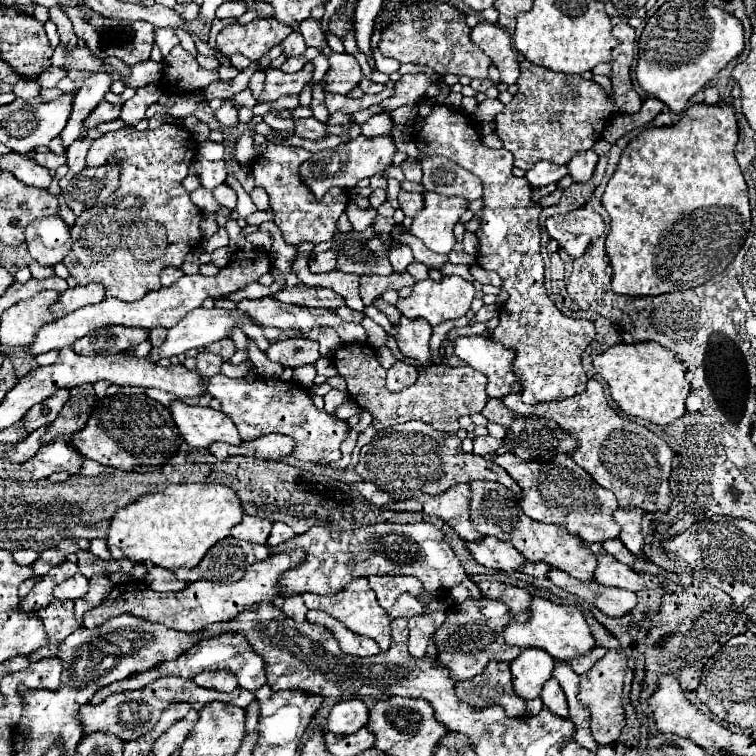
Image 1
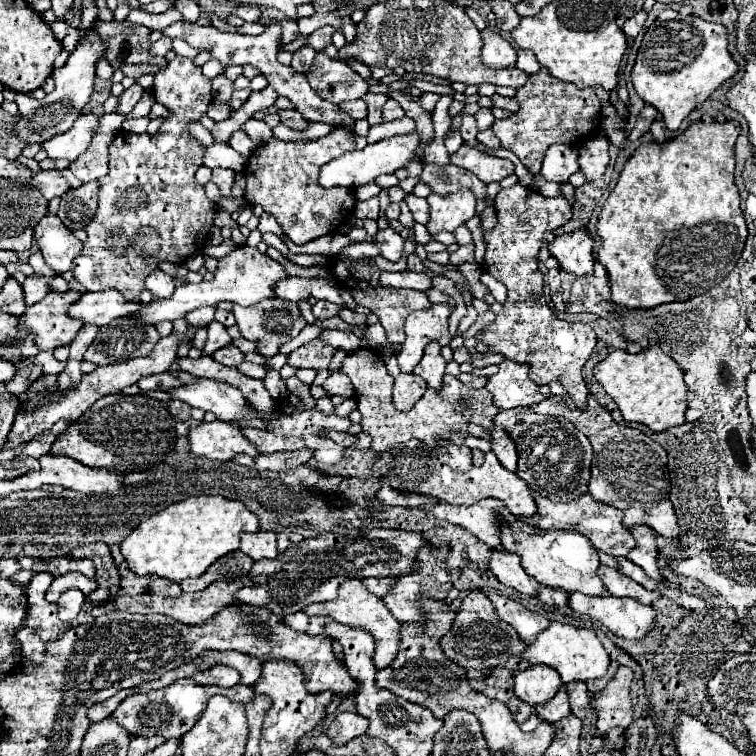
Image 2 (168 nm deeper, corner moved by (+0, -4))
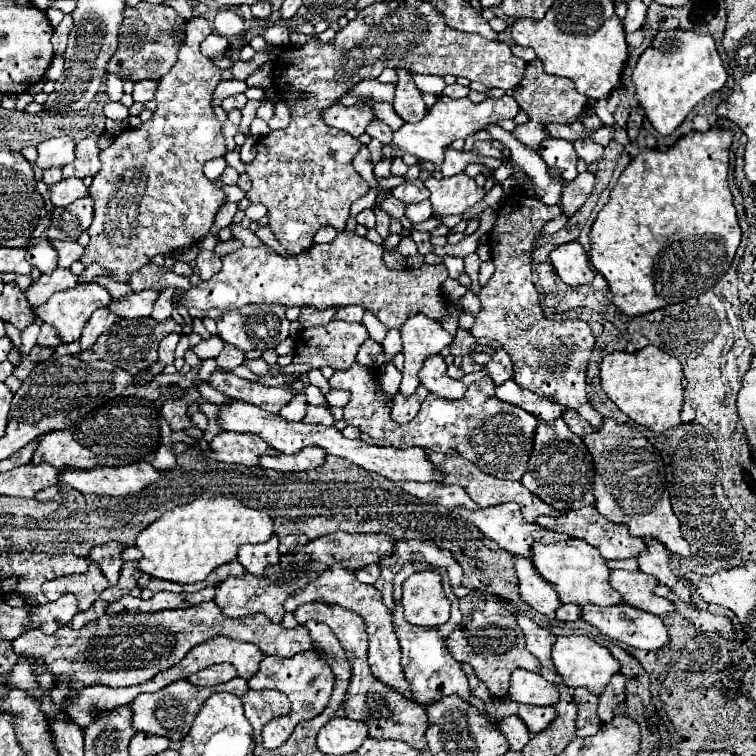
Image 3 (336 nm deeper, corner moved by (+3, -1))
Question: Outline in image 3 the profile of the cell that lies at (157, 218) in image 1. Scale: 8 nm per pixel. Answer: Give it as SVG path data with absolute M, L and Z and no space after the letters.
M193 17L185 25L185 41L179 49L177 63L173 69L157 81L155 101L157 109L153 119L121 131L113 145L101 151L101 171L93 177L89 195L95 201L93 223L87 229L91 243L85 247L83 257L79 259L85 267L97 263L107 271L107 277L119 283L127 283L135 271L147 265L157 253L169 255L177 249L195 245L213 225L217 209L225 203L225 195L215 187L205 175L203 165L213 157L223 157L227 153L225 139L221 133L221 123L213 115L211 95L221 81L221 71L199 51L199 43L213 33L213 25L205 17Z

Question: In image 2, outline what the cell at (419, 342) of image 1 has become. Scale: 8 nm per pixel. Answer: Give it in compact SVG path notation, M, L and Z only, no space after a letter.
M434 342L430 348L426 348L422 362L414 368L414 374L420 376L422 380L426 380L428 388L440 390L442 378L444 378L444 368L446 368L446 360L440 356L440 346Z

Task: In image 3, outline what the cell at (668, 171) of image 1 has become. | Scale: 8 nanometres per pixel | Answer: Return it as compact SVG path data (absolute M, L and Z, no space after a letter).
M707 129L707 131L691 131L687 135L683 135L673 147L661 151L661 149L645 149L639 155L635 155L631 159L631 163L627 165L627 169L621 173L617 185L611 191L611 197L607 201L607 205L599 211L589 239L591 239L591 263L593 267L607 279L609 283L609 291L613 293L613 303L627 315L645 315L649 311L655 311L659 307L671 305L671 303L679 303L679 301L687 301L693 295L693 285L697 281L705 283L709 281L709 285L713 285L717 279L721 279L725 275L725 271L729 269L735 251L741 243L741 227L737 223L737 213L735 213L735 205L733 205L733 195L729 191L727 185L727 169L729 169L729 147L731 147L731 137L733 131L731 129Z

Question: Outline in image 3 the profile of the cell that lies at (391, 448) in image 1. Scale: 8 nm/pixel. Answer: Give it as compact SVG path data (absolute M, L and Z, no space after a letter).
M427 451L427 459L431 459L431 463L435 463L435 467L439 467L443 471L441 485L461 485L467 491L467 495L479 507L489 507L489 505L499 505L499 503L513 501L513 503L517 503L521 507L523 519L527 523L535 523L535 519L541 517L541 515L561 515L557 509L553 509L551 505L543 503L537 495L531 495L531 491L527 491L527 487L523 487L521 481L505 481L505 479L491 477L491 475L483 473L479 467L475 467L475 463L463 459L455 451L449 451L449 453L431 453L431 451Z

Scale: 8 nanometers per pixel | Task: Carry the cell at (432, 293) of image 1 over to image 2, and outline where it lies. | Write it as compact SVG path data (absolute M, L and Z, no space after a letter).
M436 304L430 306L430 310L418 310L406 318L406 342L396 356L402 372L414 370L430 342L438 342L440 346L450 344L452 336L448 332L448 316L450 308Z

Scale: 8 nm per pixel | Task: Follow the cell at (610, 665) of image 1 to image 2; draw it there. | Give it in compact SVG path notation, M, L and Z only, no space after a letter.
M620 666L618 674L610 680L606 690L592 696L592 706L598 712L598 734L606 734L610 726L628 728L632 724L632 704L630 704L630 682L634 674L630 668Z

